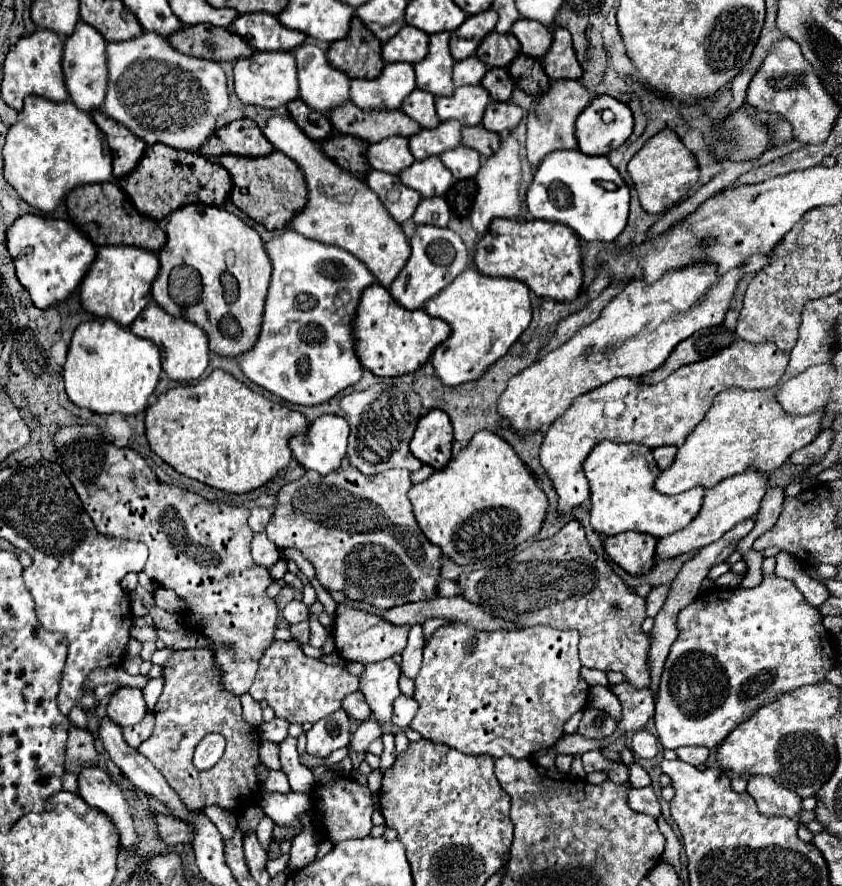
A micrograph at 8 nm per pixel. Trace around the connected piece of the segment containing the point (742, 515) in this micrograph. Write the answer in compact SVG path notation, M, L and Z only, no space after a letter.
M743 472L741 476L731 476L729 480L723 480L717 488L709 488L709 492L705 492L703 506L701 506L699 514L695 516L695 520L689 526L681 528L681 532L673 532L665 538L659 538L655 558L657 560L675 558L675 556L691 552L691 550L701 550L703 546L719 540L735 524L751 518L759 510L765 490L767 490L767 476L757 476L757 472Z

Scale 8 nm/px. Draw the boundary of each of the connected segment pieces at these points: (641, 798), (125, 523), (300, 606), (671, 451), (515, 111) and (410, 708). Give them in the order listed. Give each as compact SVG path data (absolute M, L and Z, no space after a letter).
M629 786L629 804L637 812L643 812L643 814L649 814L649 816L655 816L655 818L659 818L659 814L661 814L661 806L659 806L651 786L641 788L641 790L635 790L635 788Z
M71 424L57 428L53 436L57 464L69 476L85 512L89 512L95 528L101 534L125 536L129 540L141 540L147 544L149 560L143 572L163 588L177 592L177 596L187 604L185 612L197 618L201 624L201 634L211 640L215 668L221 672L221 686L235 696L249 692L263 652L275 642L275 628L279 618L275 600L267 596L267 586L273 582L269 570L257 566L249 552L253 538L253 530L247 524L249 510L231 504L215 504L199 494L159 482L155 472L135 450L117 448L105 440L97 442L97 432L99 426L95 424Z
M291 600L285 608L283 608L283 618L289 622L289 624L297 624L301 620L305 620L309 614L307 606L303 602L297 602L297 600Z
M659 446L659 448L653 448L651 452L653 452L653 458L655 458L655 464L663 470L663 468L669 468L673 464L677 448L673 448L673 446Z
M491 100L489 106L485 108L485 116L483 116L483 126L491 132L507 132L513 130L519 120L523 116L523 110L513 104L513 102L495 102Z
M399 694L397 700L393 702L393 718L391 718L391 722L395 726L399 726L399 728L407 728L411 724L411 720L415 718L417 710L419 710L419 704L411 696Z

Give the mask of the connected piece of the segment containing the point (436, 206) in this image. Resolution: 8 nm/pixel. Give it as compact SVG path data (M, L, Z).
M443 196L423 198L413 214L415 224L435 224L435 226L447 226L449 222L449 206Z

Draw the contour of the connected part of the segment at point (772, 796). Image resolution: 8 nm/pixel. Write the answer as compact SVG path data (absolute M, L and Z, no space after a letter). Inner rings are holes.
M759 774L749 776L747 792L757 802L761 814L789 816L797 820L801 812L801 798L795 792L777 784L771 776L759 776Z

